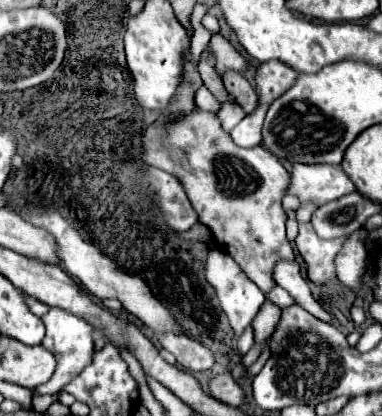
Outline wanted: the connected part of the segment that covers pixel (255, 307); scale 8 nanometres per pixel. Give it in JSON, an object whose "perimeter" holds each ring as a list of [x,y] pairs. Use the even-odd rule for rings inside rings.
{"perimeter":[[[210,250],[208,254],[208,260],[206,260],[206,280],[214,286],[218,298],[220,298],[220,304],[222,304],[222,310],[226,312],[228,320],[230,320],[230,326],[234,328],[236,336],[240,336],[244,332],[246,326],[252,324],[256,312],[260,310],[260,306],[264,304],[264,294],[262,290],[242,272],[242,268],[238,268],[238,264],[222,250]]]}

